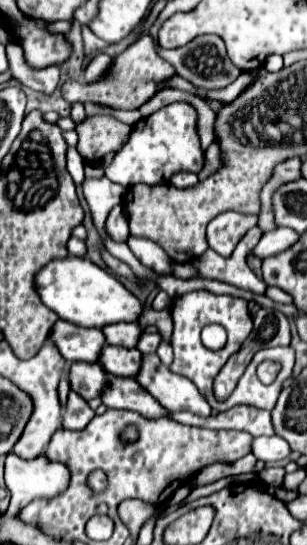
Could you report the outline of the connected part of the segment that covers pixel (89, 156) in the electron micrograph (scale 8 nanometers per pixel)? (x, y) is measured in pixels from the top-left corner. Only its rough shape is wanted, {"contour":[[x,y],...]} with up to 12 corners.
{"contour":[[112,116],[76,124],[76,150],[100,163],[127,142],[132,128]]}

